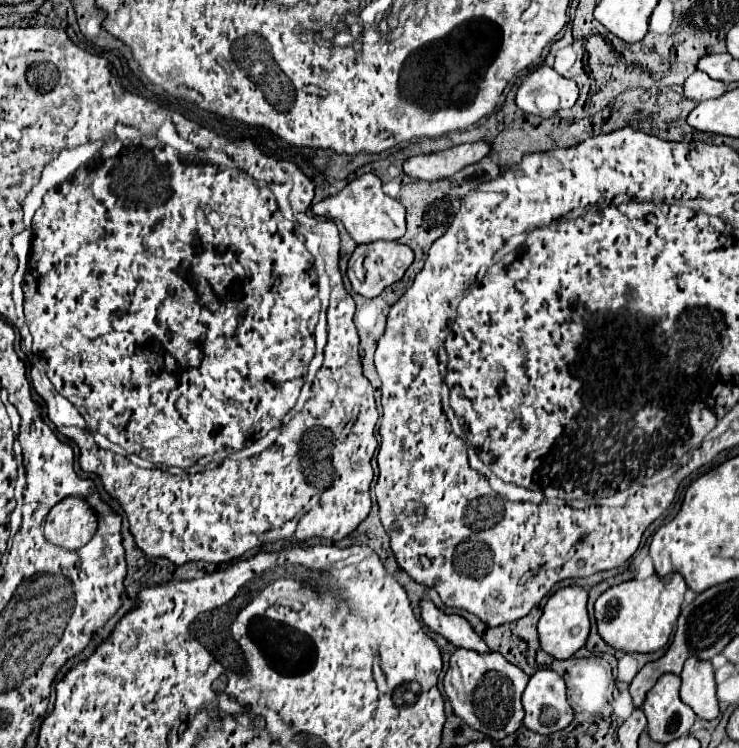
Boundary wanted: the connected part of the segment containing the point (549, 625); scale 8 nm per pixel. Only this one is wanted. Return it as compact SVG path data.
M567 585L567 587L559 587L549 599L547 605L543 607L543 615L539 619L539 639L541 639L541 647L557 657L557 659L567 659L573 657L585 643L591 631L591 619L587 613L587 591L583 587L577 585Z

